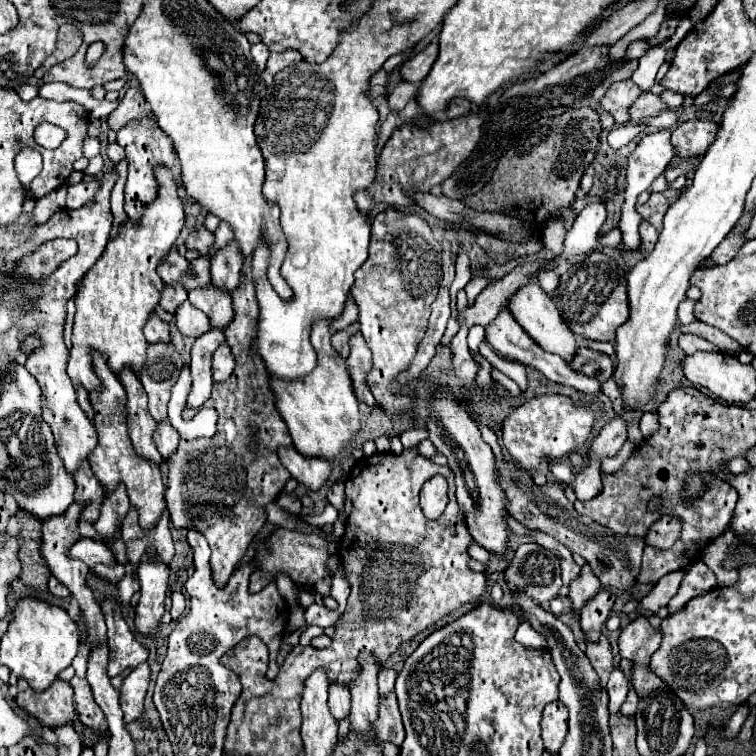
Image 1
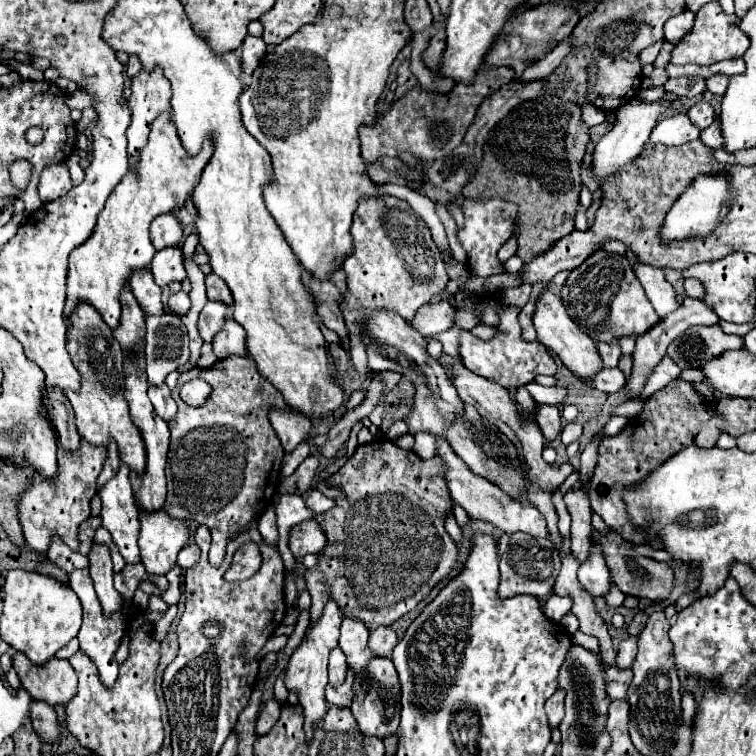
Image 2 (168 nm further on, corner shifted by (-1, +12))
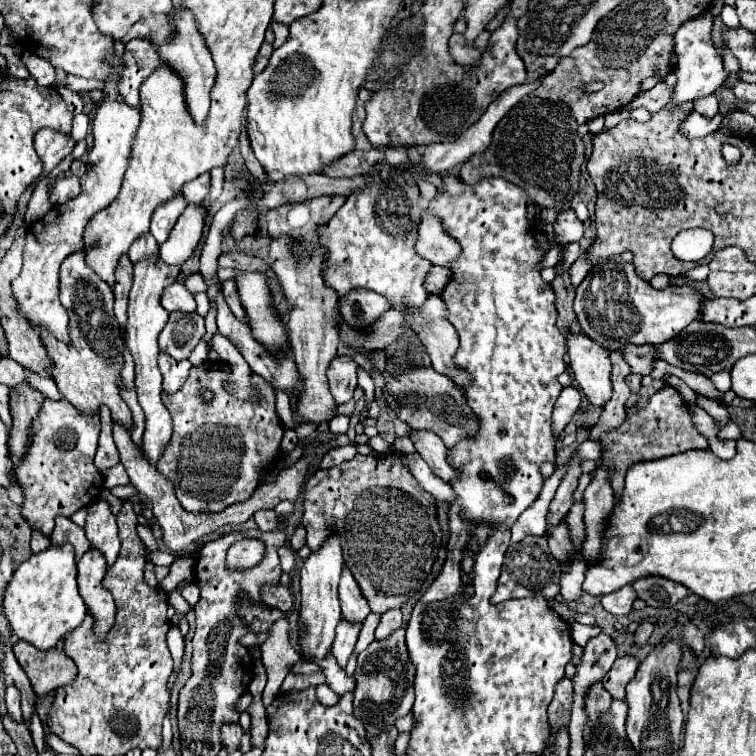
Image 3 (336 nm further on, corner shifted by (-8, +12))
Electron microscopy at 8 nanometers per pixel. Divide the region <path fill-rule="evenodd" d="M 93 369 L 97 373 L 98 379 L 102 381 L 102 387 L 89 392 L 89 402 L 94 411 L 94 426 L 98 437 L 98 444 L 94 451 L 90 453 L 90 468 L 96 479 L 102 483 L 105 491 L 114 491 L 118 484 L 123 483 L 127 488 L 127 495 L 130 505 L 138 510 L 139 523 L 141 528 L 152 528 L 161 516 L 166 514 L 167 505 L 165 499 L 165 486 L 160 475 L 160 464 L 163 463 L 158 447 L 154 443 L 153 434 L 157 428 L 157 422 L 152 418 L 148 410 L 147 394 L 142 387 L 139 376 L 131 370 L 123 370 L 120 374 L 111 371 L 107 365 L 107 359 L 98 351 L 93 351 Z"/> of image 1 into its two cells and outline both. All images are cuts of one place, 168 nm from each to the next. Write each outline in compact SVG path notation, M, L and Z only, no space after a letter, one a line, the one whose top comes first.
M93 351L92 355L94 373L97 373L98 379L102 381L102 387L89 392L98 444L90 453L88 463L105 491L114 491L121 483L125 485L130 505L138 510L140 527L152 528L167 511L160 466L137 456L127 428L126 389L120 383L117 374L107 365L106 357L98 351Z
M126 369L117 374L117 378L126 389L127 428L137 456L157 465L162 464L164 459L153 440L157 422L148 410L147 394L139 376Z

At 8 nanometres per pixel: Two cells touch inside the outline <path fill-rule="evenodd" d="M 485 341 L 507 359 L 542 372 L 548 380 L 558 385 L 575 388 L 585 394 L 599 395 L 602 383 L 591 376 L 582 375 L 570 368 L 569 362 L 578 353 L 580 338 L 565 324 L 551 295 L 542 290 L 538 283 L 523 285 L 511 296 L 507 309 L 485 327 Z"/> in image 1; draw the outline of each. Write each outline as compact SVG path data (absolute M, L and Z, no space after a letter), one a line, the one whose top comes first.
M538 283L523 285L522 288L518 289L518 292L511 296L507 309L510 310L511 315L522 326L522 329L530 335L530 338L534 339L546 352L560 356L566 363L569 363L575 353L578 353L580 338L565 324L558 307L552 301L551 295L542 290Z
M503 309L498 316L488 323L485 327L485 341L495 350L504 355L507 359L518 362L525 366L532 366L534 369L542 372L548 380L558 385L566 385L575 388L585 394L599 395L602 393L602 383L591 376L582 375L570 368L569 363L556 354L546 352L542 349L530 335L522 329L522 326L516 322L511 315L510 310Z

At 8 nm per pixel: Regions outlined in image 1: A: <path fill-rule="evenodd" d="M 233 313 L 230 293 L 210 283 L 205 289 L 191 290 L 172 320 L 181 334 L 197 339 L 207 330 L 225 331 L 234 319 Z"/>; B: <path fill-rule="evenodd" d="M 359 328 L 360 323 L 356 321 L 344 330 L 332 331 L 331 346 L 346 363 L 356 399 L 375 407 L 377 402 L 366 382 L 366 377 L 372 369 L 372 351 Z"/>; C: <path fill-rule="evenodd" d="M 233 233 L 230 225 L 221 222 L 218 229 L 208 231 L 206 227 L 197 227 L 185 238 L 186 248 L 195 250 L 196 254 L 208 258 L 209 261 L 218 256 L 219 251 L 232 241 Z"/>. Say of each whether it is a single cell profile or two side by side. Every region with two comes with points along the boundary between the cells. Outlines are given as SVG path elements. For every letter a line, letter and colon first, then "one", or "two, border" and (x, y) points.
A: two, border (186, 299), (208, 317), (208, 329)
B: two, border (358, 331), (356, 330), (348, 338), (348, 355), (345, 361)
C: two, border (213, 231), (213, 242), (208, 248), (208, 253), (204, 256)

